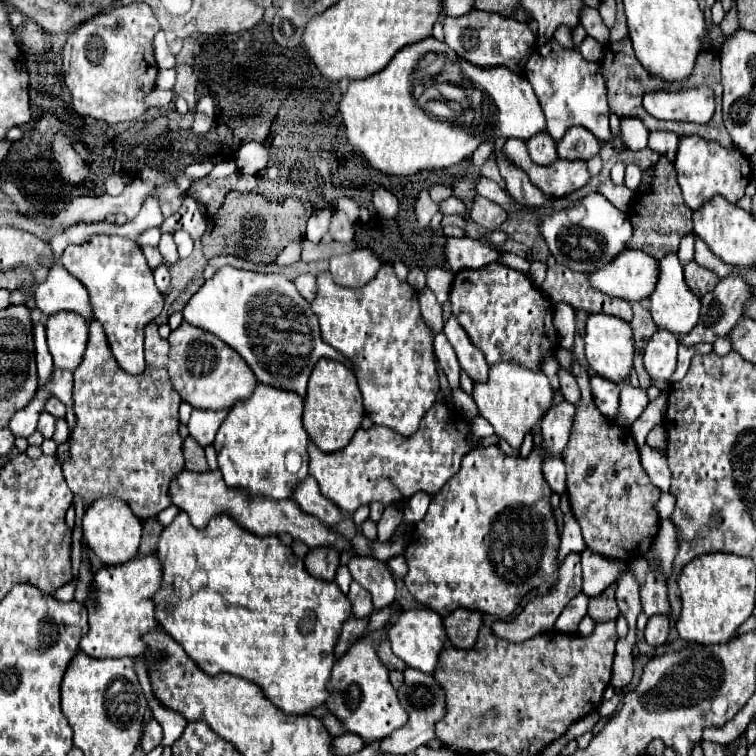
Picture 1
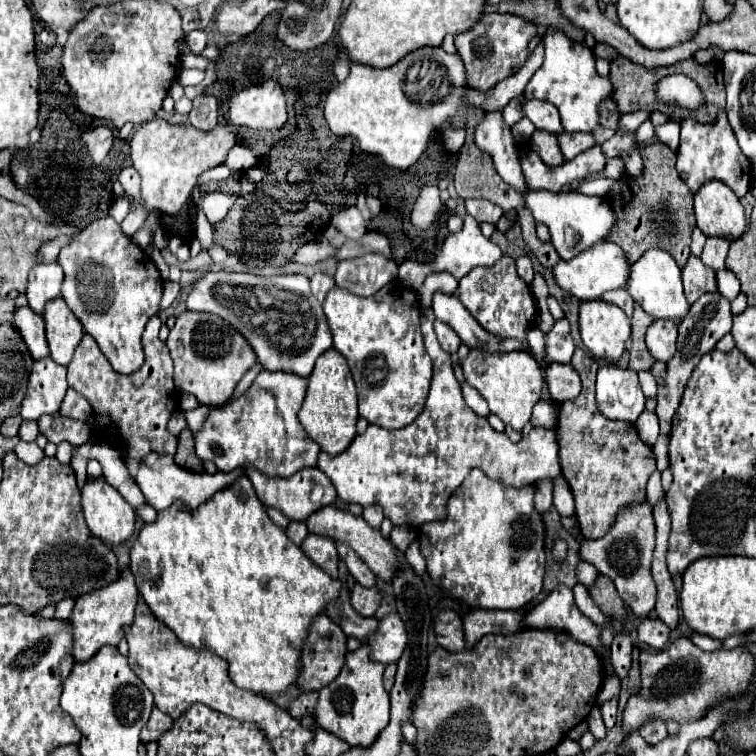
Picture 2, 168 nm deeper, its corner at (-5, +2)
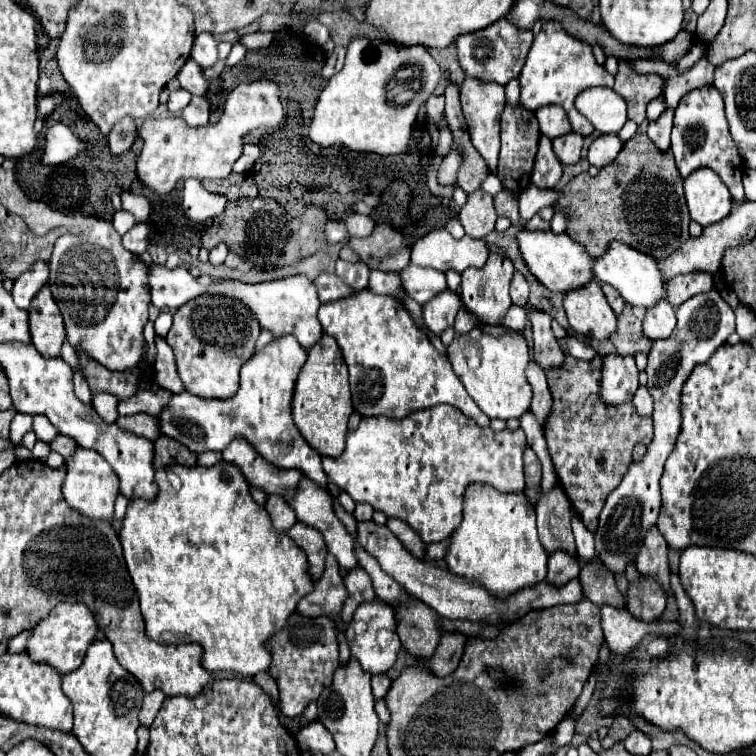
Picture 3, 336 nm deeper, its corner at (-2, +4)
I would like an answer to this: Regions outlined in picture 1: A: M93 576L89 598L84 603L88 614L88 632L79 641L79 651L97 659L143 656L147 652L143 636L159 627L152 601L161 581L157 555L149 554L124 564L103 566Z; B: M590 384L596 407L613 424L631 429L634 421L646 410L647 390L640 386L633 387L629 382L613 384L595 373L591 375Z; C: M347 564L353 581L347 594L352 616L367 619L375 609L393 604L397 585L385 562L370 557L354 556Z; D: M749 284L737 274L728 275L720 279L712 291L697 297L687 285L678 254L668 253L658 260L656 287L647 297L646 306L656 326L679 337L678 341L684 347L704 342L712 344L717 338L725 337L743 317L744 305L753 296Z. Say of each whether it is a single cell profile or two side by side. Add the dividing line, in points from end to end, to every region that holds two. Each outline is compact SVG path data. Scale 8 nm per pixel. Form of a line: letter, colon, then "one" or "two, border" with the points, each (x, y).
A: one
B: two, border (622, 385), (618, 413), (612, 420)
C: two, border (355, 579), (371, 597), (371, 602), (375, 607)
D: two, border (701, 298), (699, 300), (698, 320), (690, 331), (679, 338)

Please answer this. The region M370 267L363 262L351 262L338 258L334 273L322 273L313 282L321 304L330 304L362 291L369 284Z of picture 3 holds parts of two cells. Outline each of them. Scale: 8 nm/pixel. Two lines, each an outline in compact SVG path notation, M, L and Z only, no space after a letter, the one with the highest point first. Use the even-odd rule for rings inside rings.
M342 258L335 262L335 275L355 292L367 288L370 271L370 267L363 262L351 262Z
M322 273L313 283L317 287L321 304L330 304L355 295L355 291L335 273Z

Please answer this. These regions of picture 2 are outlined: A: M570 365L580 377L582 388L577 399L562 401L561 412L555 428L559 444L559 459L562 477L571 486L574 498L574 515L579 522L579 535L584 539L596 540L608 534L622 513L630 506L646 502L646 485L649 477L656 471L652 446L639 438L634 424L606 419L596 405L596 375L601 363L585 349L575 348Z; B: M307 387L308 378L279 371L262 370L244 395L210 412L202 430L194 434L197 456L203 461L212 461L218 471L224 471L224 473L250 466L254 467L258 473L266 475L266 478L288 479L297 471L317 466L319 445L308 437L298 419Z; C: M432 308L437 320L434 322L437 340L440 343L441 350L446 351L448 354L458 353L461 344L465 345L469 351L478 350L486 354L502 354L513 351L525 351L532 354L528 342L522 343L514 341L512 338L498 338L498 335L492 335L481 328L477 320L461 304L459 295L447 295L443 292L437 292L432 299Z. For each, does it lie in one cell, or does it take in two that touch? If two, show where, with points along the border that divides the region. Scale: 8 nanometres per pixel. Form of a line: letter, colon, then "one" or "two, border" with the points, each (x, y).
A: one
B: one
C: two, border (437, 321), (442, 321), (447, 325), (462, 343)

